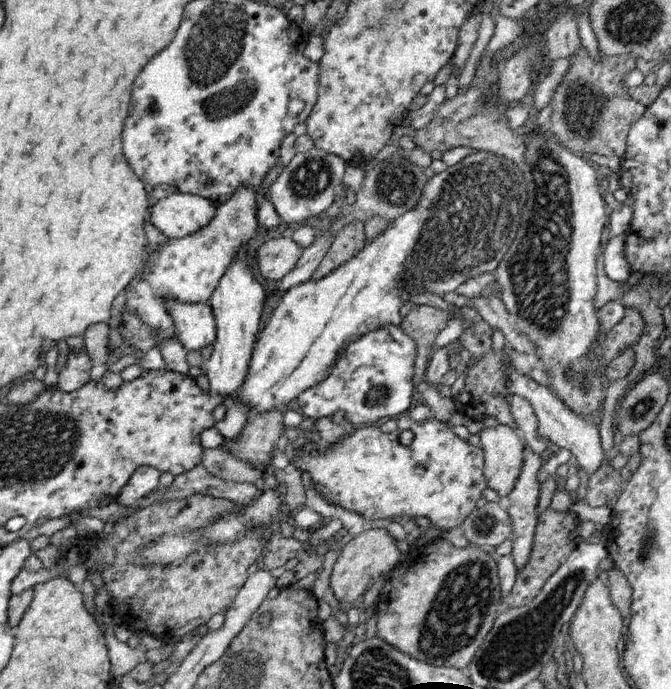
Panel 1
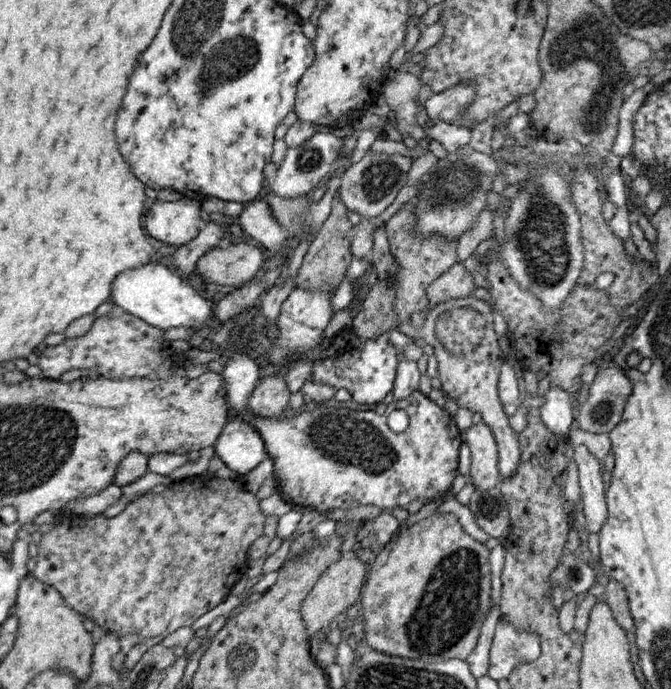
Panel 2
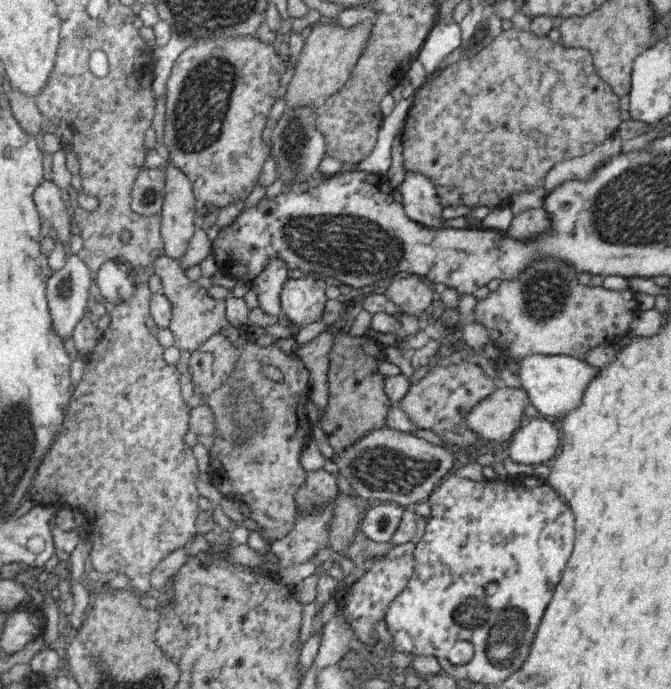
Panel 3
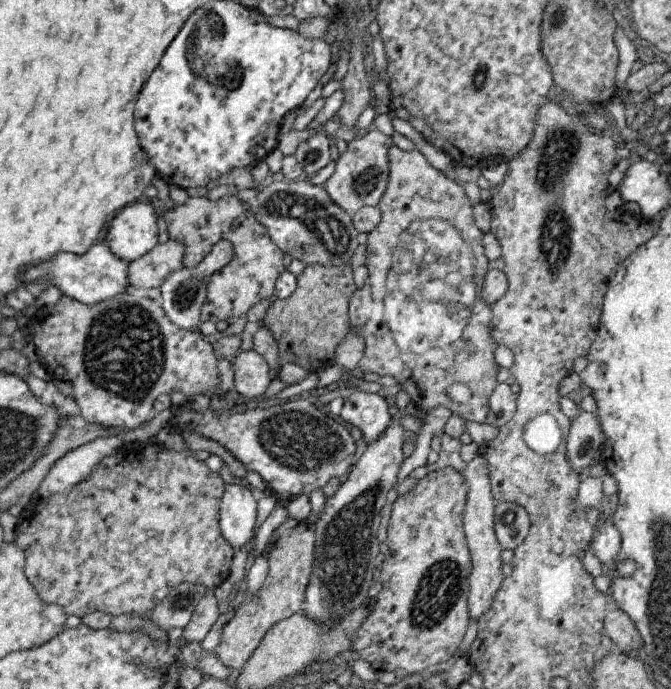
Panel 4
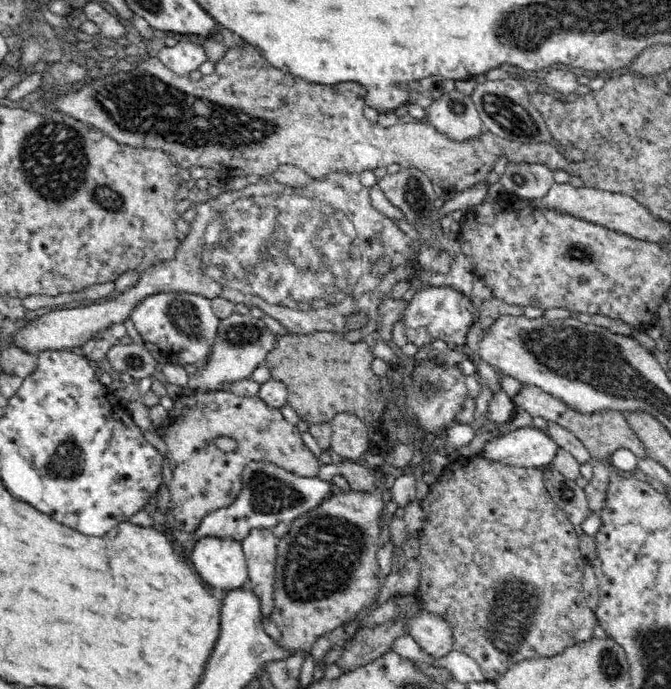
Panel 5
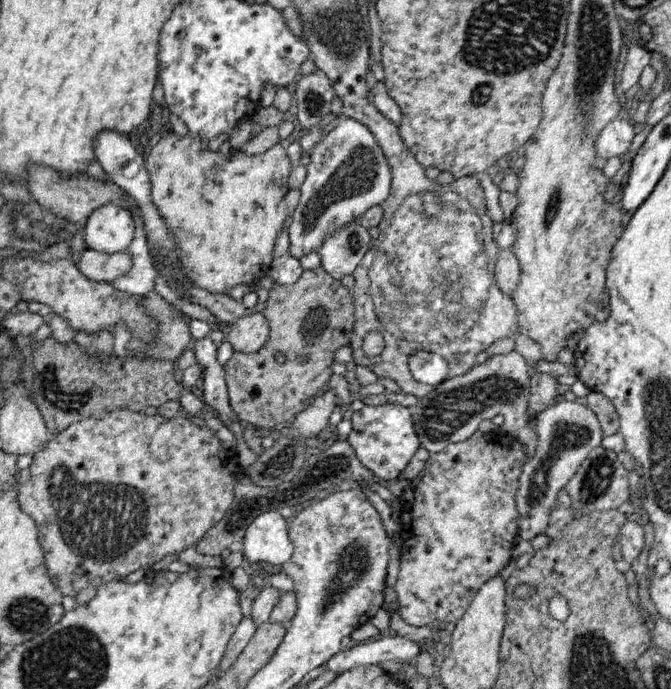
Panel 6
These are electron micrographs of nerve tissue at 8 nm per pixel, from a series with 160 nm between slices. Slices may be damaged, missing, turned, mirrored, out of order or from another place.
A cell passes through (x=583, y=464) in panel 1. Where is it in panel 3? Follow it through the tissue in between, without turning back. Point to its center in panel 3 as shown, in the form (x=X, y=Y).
(x=48, y=196)

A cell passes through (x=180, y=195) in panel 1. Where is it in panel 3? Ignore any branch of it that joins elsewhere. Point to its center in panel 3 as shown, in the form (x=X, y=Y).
(x=535, y=441)

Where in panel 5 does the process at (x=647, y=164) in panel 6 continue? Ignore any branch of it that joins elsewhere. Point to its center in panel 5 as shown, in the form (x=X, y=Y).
(x=166, y=10)

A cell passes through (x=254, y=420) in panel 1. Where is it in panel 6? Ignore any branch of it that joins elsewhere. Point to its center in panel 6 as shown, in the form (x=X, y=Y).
(x=249, y=335)

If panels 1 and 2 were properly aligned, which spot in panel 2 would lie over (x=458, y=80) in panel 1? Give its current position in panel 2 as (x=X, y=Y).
(x=436, y=65)

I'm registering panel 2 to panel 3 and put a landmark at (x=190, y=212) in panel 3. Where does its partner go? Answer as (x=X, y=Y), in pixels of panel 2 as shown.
(x=466, y=491)

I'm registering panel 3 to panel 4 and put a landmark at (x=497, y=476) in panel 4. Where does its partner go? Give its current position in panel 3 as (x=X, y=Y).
(x=159, y=234)

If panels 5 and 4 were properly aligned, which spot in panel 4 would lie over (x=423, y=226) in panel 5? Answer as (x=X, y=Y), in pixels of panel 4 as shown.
(x=458, y=426)

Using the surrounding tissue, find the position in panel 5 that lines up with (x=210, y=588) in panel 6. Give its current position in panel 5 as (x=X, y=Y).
(x=604, y=503)

